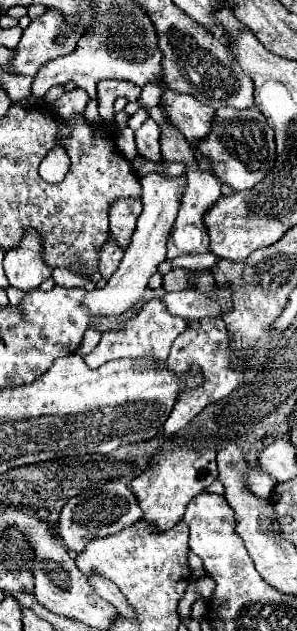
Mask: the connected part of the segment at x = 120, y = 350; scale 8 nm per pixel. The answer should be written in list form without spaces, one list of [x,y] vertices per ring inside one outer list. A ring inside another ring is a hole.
[[[153,299],[149,303],[143,305],[143,309],[121,329],[121,331],[109,331],[103,333],[101,343],[83,357],[83,361],[87,363],[89,369],[101,367],[103,363],[111,361],[111,359],[123,359],[123,357],[157,357],[159,361],[165,361],[171,349],[171,343],[175,341],[175,337],[179,337],[185,329],[187,329],[189,321],[183,317],[175,317],[171,313],[167,313],[167,305],[163,305],[161,299]]]

